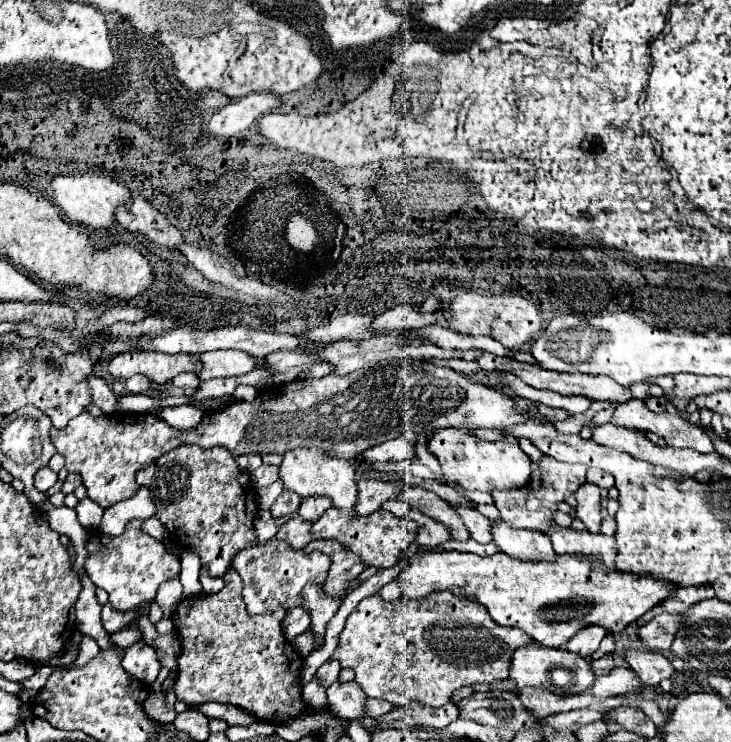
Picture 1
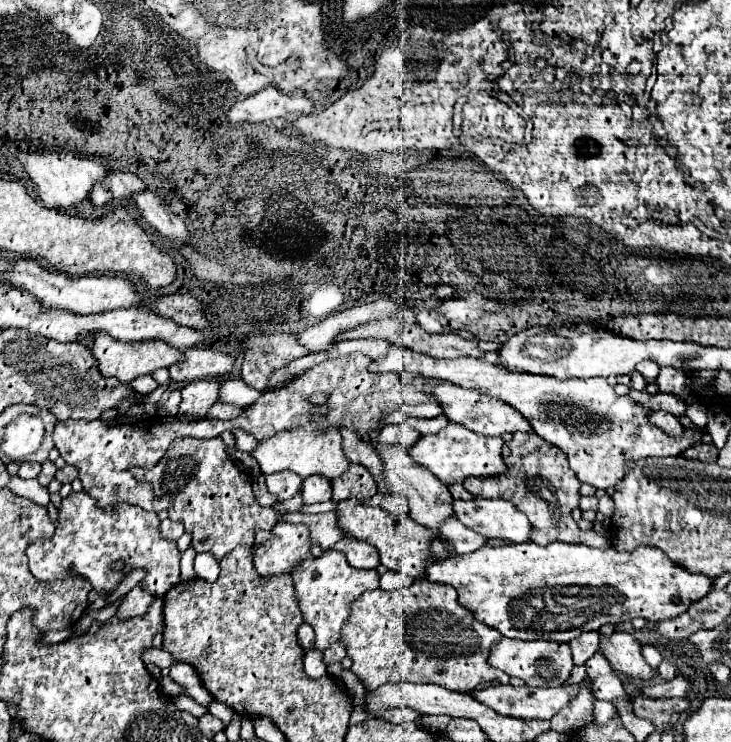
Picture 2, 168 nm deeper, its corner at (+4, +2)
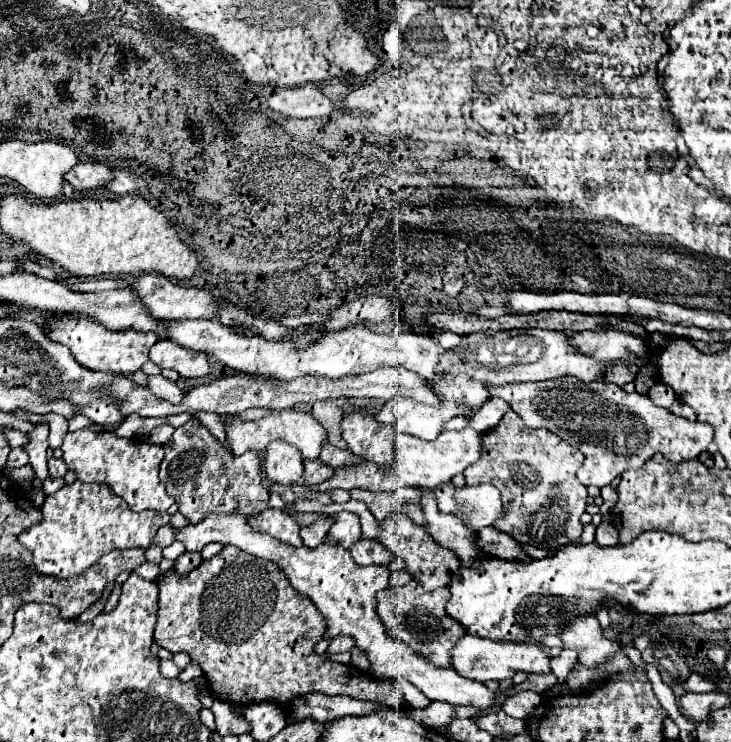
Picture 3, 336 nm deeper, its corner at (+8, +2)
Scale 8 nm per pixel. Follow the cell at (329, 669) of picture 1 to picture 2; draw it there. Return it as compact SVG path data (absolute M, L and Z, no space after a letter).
M337 641L337 643L333 643L327 651L323 651L323 663L325 663L325 665L337 663L337 661L341 661L345 655L347 655L347 651L345 651L343 643Z

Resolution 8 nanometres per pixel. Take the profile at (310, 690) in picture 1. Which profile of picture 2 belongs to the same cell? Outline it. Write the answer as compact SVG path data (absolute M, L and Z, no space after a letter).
M319 651L305 653L305 673L311 675L311 679L327 675L327 667L323 665L323 653Z

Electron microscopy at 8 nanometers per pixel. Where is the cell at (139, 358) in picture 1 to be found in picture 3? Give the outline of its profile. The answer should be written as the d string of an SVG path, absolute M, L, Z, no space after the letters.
M49 313L43 317L43 333L61 345L67 345L83 367L91 371L113 371L113 373L135 373L149 359L149 349L159 341L155 333L137 333L129 331L107 331L103 325L93 323L85 315L61 315Z

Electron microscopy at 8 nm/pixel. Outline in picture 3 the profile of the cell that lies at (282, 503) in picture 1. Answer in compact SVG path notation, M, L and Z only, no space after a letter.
M275 441L267 445L265 453L265 473L267 479L281 485L293 485L303 477L303 459L299 449L289 443Z

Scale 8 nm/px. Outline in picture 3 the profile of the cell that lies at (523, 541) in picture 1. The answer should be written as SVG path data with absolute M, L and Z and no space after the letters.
M445 483L435 489L439 511L459 515L471 529L481 531L491 525L497 517L503 515L501 495L493 485L475 485L475 487L453 487L453 483Z

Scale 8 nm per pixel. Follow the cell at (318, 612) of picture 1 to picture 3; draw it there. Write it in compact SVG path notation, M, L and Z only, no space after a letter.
M209 515L207 519L203 519L201 523L197 525L187 525L183 529L175 529L175 539L181 541L187 551L201 551L207 543L221 543L221 545L235 545L255 557L263 557L263 559L269 559L269 561L275 561L283 571L285 575L289 577L291 585L301 593L301 595L307 595L315 605L317 609L323 613L323 617L327 619L327 631L325 635L327 637L337 637L337 635L351 635L355 639L355 645L361 647L369 661L371 661L371 667L369 671L379 675L379 677L393 677L393 679L405 679L409 683L413 683L421 693L425 693L427 699L431 701L443 701L443 703L451 703L451 705L471 705L475 707L477 711L487 711L489 707L495 705L495 693L491 693L483 683L479 681L471 681L471 679L463 679L461 675L457 675L457 671L453 671L451 667L435 667L433 663L429 663L427 657L419 655L417 651L413 651L411 647L407 647L403 641L397 641L393 637L387 635L381 619L377 617L377 591L389 587L389 567L385 565L373 565L373 567L359 567L353 559L351 559L351 553L341 547L335 539L331 537L325 537L323 543L315 549L309 549L309 547L291 547L287 543L279 543L279 539L271 539L271 535L265 535L265 533L259 533L259 531L253 531L243 515Z

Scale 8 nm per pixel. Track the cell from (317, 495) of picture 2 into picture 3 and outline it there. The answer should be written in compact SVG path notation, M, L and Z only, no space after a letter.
M319 459L305 463L305 475L303 475L305 483L319 483L319 481L329 479L331 475L333 475L331 467L327 467L325 463L321 463Z

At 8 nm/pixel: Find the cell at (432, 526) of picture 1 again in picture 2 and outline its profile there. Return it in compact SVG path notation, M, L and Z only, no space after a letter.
M453 515L451 519L447 519L447 523L443 523L443 527L439 527L437 535L443 537L455 553L473 553L487 541L487 537L463 527L463 523L459 523L459 519L455 519Z

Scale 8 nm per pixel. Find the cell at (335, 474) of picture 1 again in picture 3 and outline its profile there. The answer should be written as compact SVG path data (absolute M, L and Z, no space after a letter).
M281 409L281 411L269 411L265 417L261 417L257 421L245 421L245 423L239 417L231 415L229 423L225 427L225 435L227 435L227 441L229 441L231 451L235 455L243 455L249 449L261 453L261 451L265 451L265 447L271 441L283 439L283 441L287 441L289 445L295 445L301 451L303 461L309 461L309 459L313 461L321 453L321 445L327 437L327 431L321 427L321 423L311 413L301 413L301 411L295 411L295 409Z

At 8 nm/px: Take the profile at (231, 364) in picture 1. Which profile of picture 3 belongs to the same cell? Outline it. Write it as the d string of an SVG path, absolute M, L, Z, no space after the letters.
M159 339L159 343L151 347L149 359L157 363L161 369L179 371L183 379L199 379L199 377L207 377L209 373L209 361L205 353L179 347L177 343L167 339Z

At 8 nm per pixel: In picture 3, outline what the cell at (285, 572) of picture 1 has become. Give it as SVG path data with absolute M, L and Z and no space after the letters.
M267 509L261 511L259 515L253 515L247 519L247 523L261 533L269 533L279 541L285 541L293 547L301 547L303 541L299 537L299 523L295 523L293 517L283 513L281 509Z

